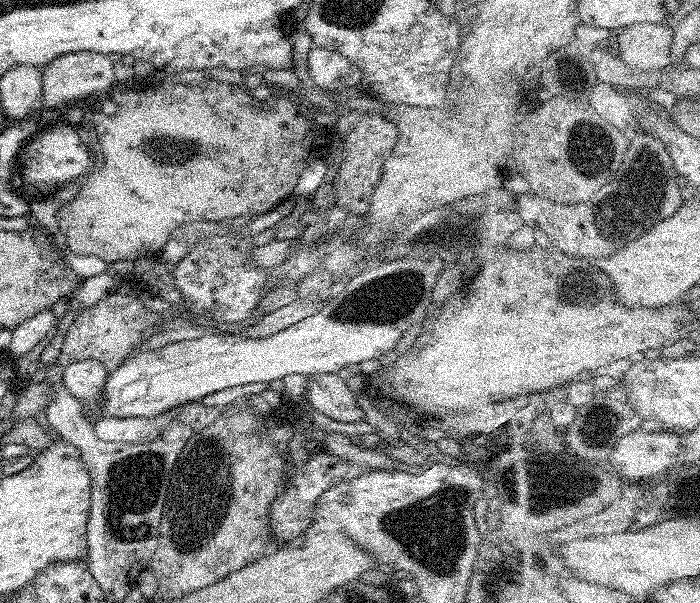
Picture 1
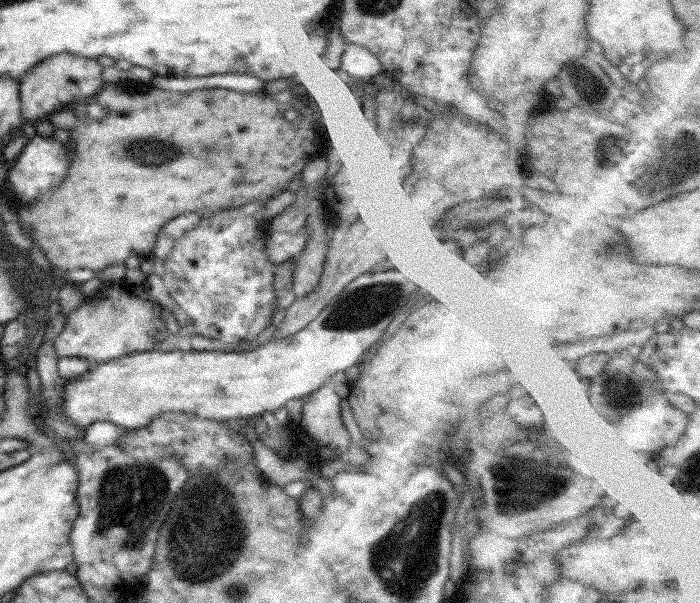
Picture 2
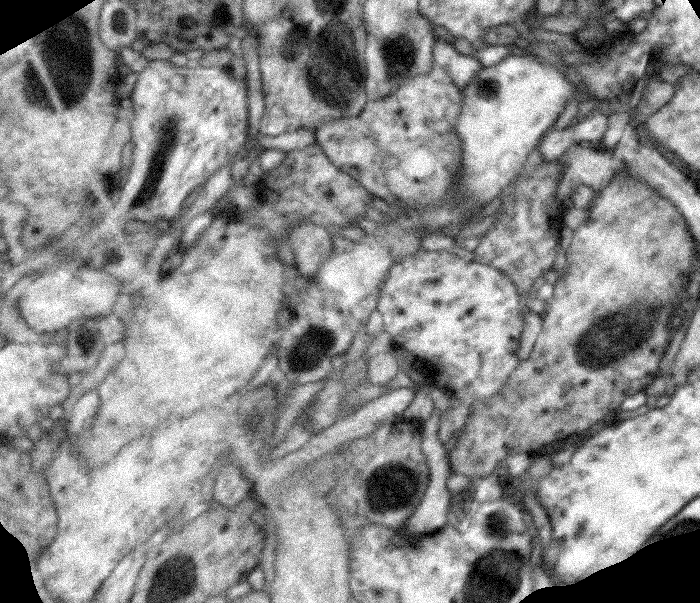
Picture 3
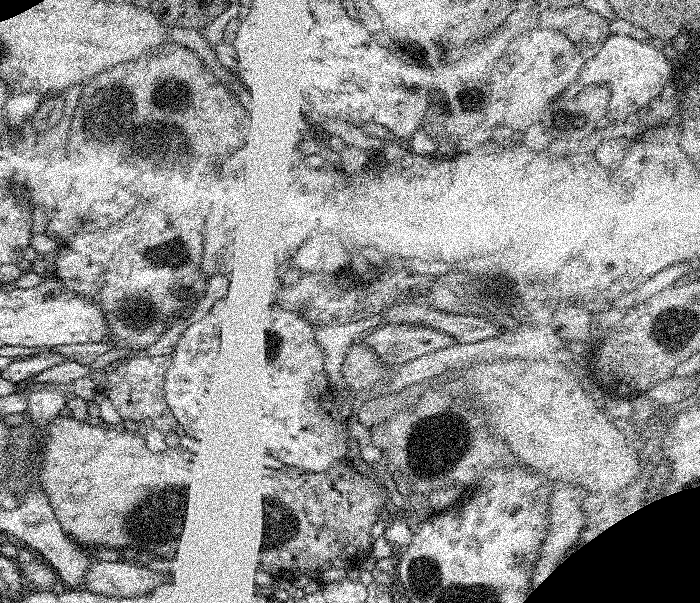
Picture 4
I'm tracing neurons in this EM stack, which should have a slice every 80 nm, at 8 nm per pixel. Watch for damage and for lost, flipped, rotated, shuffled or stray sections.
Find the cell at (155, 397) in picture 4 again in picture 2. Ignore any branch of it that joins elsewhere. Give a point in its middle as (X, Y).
(120, 320)

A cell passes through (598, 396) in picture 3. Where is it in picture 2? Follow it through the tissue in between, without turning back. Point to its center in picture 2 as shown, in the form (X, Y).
(165, 154)

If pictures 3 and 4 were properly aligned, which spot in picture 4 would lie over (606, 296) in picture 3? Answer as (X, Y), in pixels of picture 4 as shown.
(157, 486)

